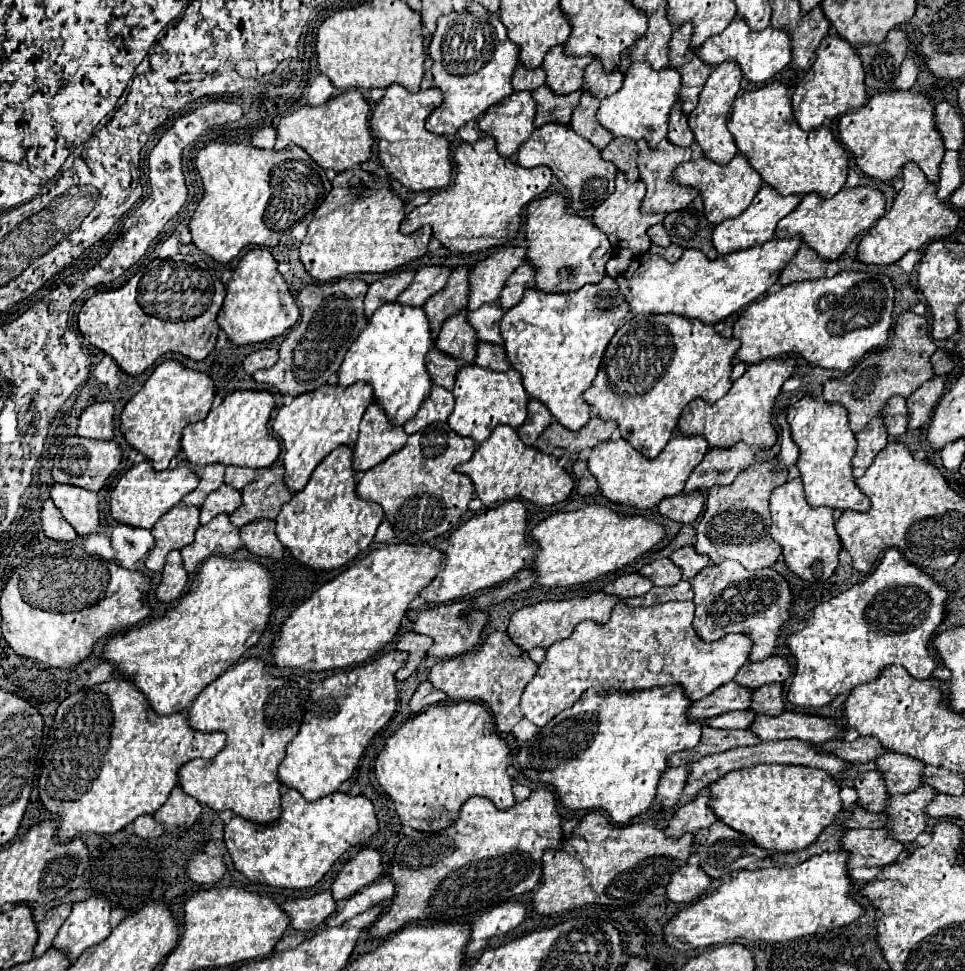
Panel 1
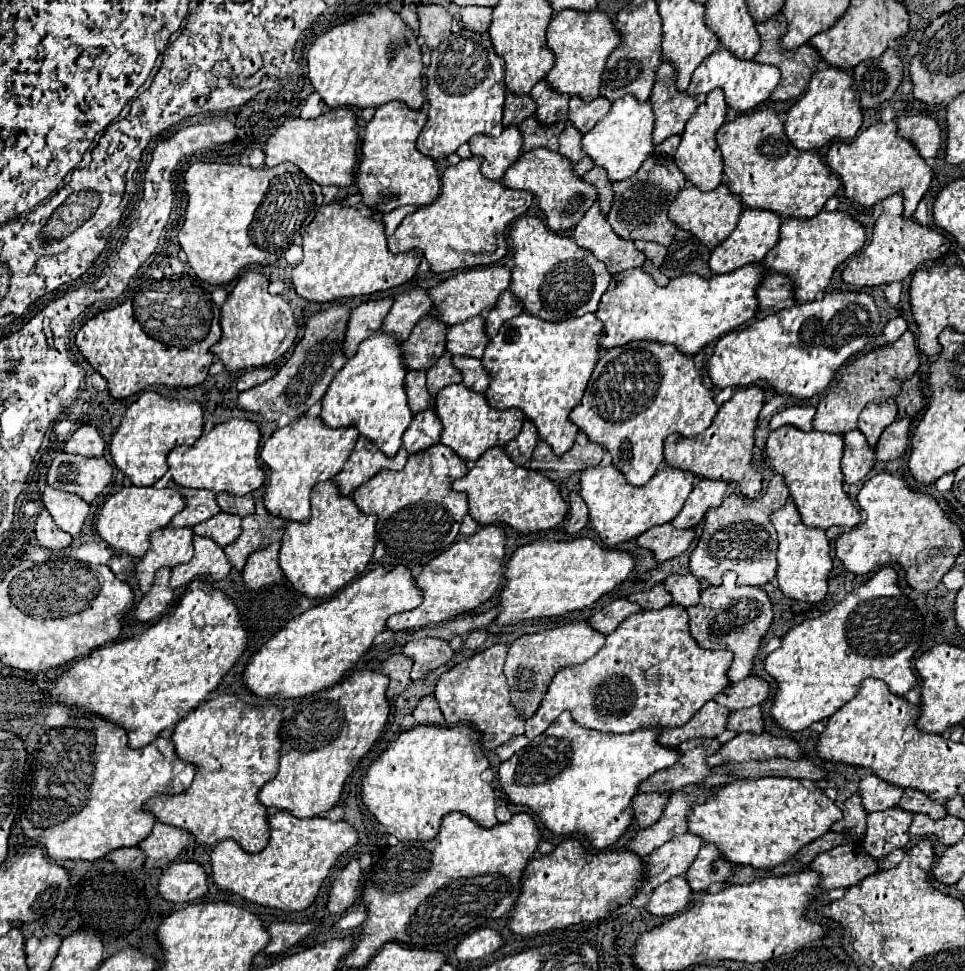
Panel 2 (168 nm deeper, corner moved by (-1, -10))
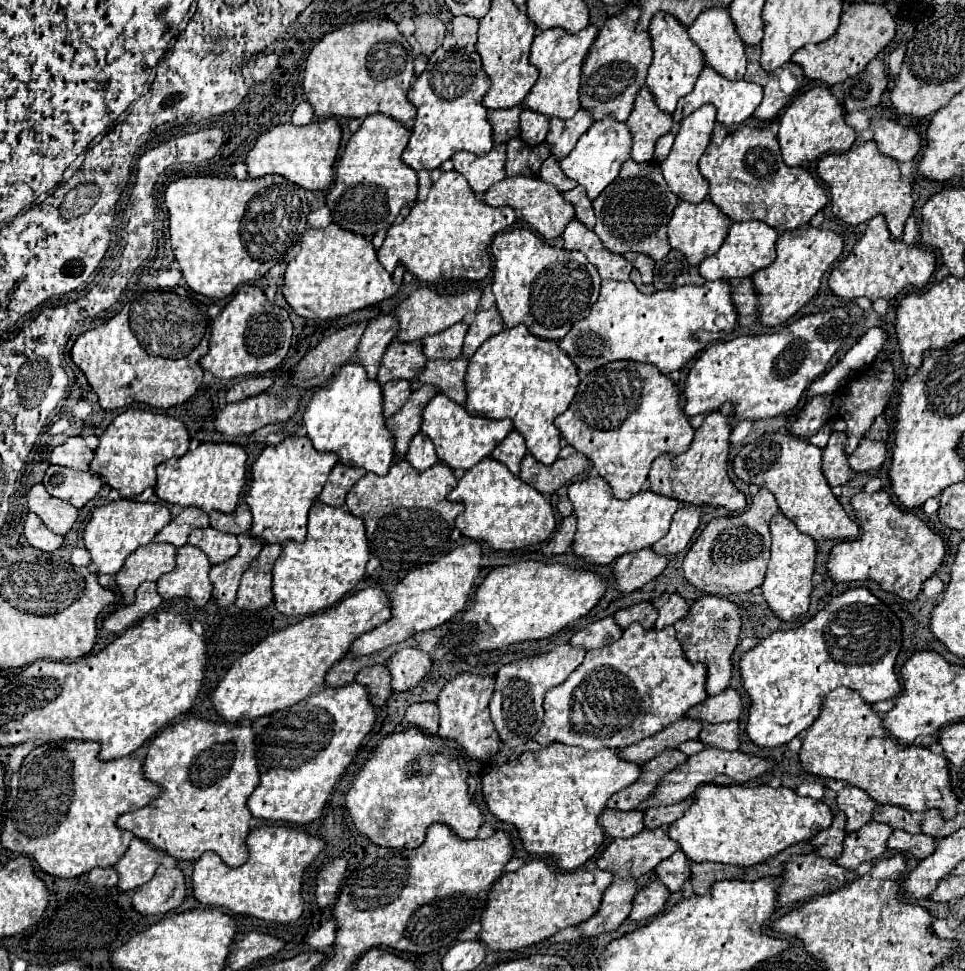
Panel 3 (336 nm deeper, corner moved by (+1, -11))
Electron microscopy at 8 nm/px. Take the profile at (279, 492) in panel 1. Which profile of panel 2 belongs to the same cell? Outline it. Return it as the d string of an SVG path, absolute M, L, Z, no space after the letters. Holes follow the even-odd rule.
M263 500L257 502L255 514L243 518L243 532L239 536L239 540L235 540L233 544L225 546L225 556L229 558L231 566L235 570L243 570L247 558L257 552L263 550L265 546L269 546L271 542L279 542L283 532L285 532L287 522L281 518L271 516L265 506Z

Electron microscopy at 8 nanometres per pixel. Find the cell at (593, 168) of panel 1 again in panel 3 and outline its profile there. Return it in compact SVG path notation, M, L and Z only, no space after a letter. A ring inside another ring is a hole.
M515 175L515 177L505 177L503 181L495 183L487 193L485 193L485 199L483 199L487 205L491 207L503 207L503 205L509 205L513 209L521 209L523 213L523 219L539 233L543 235L545 239L551 239L551 237L559 237L567 223L575 217L575 207L563 199L563 193L553 185L553 183L547 183L545 179L541 177L531 177L531 175Z

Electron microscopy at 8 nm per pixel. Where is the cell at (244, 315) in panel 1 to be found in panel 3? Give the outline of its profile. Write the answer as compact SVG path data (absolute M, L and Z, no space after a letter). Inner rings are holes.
M241 285L231 303L213 321L209 353L201 357L201 367L219 379L261 375L283 361L291 345L291 331L293 325L285 309L273 305L259 287Z

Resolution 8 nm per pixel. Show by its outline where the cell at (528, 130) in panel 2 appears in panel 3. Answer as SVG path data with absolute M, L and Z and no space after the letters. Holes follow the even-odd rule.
M513 137L507 141L507 175L519 175L519 173L529 173L537 175L541 163L551 155L551 147L547 141L541 145L527 145L521 137Z

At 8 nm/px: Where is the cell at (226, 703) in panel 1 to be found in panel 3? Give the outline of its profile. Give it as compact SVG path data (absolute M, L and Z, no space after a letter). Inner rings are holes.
M191 715L181 723L165 727L151 741L145 757L145 777L159 783L163 787L163 795L143 809L121 815L117 819L117 825L135 833L135 837L155 843L177 859L199 859L205 851L215 851L227 865L243 865L249 853L245 839L249 835L249 821L253 817L247 809L247 799L259 785L255 749L255 731L251 725L217 723Z

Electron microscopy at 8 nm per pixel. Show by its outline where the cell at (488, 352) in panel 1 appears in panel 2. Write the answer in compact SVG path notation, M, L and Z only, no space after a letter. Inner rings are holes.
M453 356L453 366L463 374L463 386L473 392L485 392L489 386L489 374L483 370L481 360L467 356Z

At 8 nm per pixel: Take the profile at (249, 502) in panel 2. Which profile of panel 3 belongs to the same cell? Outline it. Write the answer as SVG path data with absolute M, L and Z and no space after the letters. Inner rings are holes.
M239 505L235 509L235 513L221 513L221 511L211 511L209 513L209 525L213 525L215 529L221 529L221 531L227 531L227 533L245 533L251 529L251 523L253 523L253 517L251 517L251 511L247 505Z

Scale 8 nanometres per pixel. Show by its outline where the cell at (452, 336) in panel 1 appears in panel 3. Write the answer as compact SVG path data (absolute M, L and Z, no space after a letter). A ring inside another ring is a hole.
M423 385L423 387L419 387L411 395L411 399L403 405L403 409L387 419L387 423L391 425L393 435L397 439L397 445L395 445L397 457L401 457L401 455L407 453L411 437L421 429L423 407L429 403L429 399L433 395L437 395L437 387L435 385Z

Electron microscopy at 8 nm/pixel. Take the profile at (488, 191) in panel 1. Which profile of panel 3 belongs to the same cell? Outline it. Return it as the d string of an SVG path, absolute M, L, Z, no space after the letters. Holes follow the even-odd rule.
M459 171L443 173L429 189L425 201L417 201L409 215L397 225L393 223L377 251L385 269L403 263L417 279L437 285L439 279L483 279L491 269L491 241L497 233L515 221L513 207L489 207L479 201L467 179Z

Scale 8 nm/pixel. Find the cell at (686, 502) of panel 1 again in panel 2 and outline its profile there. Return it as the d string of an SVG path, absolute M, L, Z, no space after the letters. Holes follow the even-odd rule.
M663 524L663 526L653 526L645 534L641 534L637 538L637 544L649 550L655 562L661 564L665 560L681 556L689 548L693 536L695 530L677 530L671 524Z

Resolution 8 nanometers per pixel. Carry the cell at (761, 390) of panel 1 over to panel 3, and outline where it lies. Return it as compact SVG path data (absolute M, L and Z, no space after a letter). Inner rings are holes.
M713 411L705 417L703 425L695 431L695 439L685 453L679 455L659 455L649 473L649 487L655 493L675 497L679 501L689 501L695 505L715 505L731 511L743 511L747 507L747 497L729 479L729 437L731 437L731 417L721 411Z

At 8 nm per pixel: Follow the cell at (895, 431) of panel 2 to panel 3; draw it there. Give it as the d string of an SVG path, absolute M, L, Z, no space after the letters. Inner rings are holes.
M863 439L859 449L849 457L849 465L853 471L871 471L881 467L887 457L887 441Z

